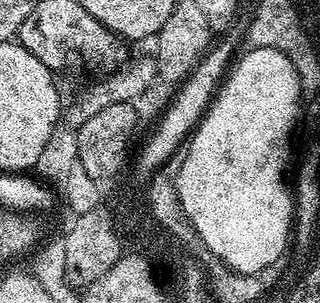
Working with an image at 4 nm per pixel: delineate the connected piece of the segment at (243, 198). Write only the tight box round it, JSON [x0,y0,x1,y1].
[175,49,297,274]

